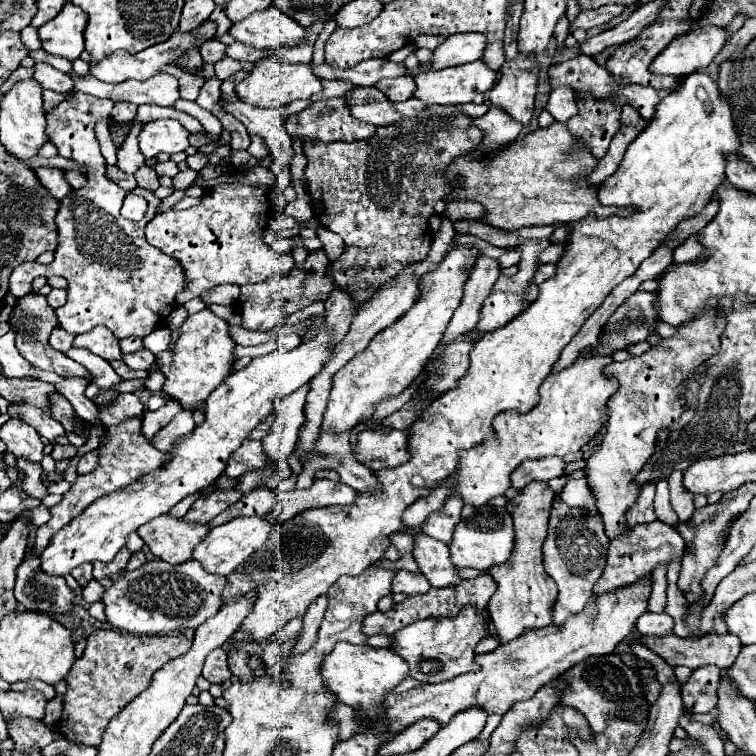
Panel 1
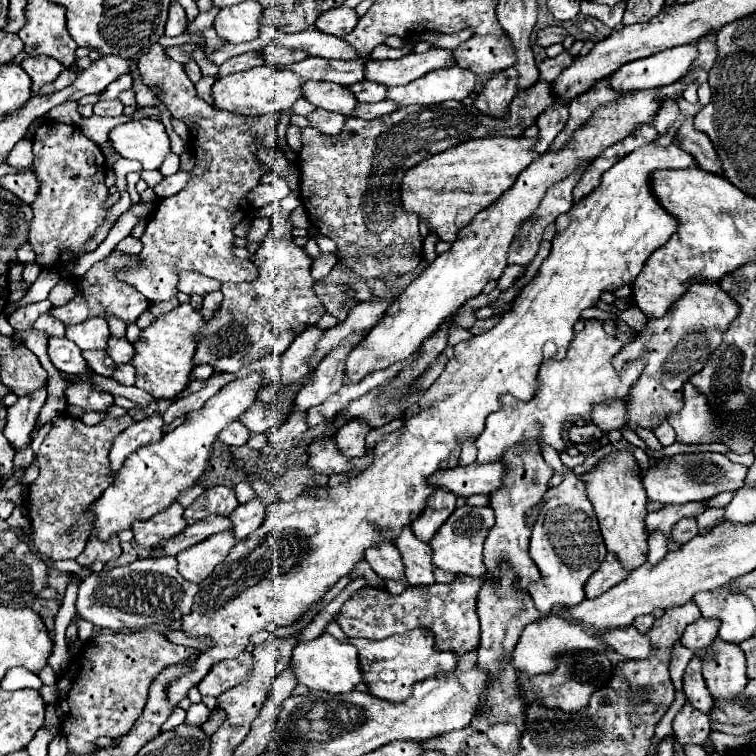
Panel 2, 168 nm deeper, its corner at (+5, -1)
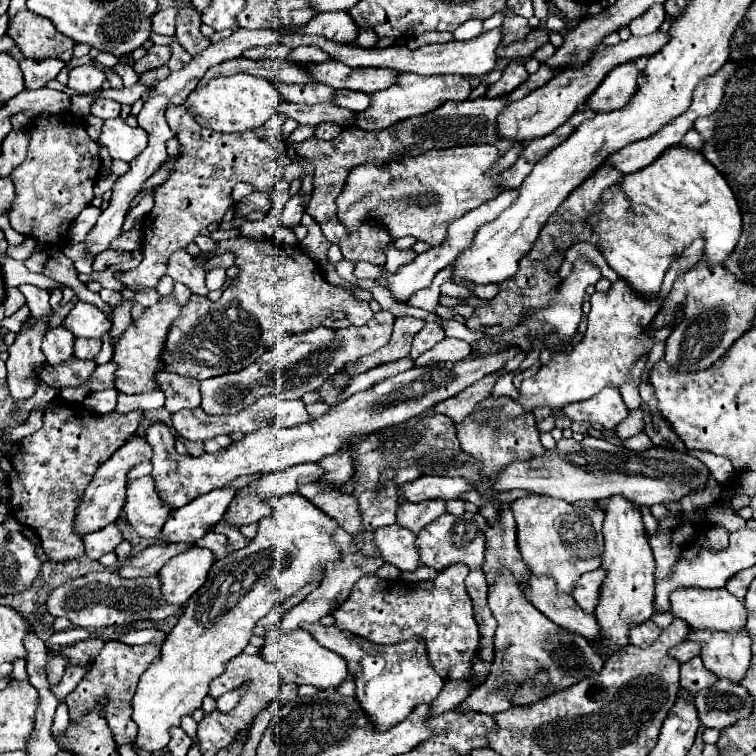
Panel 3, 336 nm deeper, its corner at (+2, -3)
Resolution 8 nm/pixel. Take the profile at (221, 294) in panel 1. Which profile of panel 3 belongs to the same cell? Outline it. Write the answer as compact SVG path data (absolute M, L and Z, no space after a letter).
M177 250L171 254L167 260L167 274L175 280L185 284L193 294L207 296L207 286L205 286L205 270L199 266L193 256L189 256L185 250Z

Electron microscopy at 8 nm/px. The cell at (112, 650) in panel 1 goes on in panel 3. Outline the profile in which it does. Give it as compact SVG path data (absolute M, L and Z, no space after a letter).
M105 642L101 654L93 660L93 668L85 674L85 678L77 684L77 688L65 698L69 706L69 716L71 720L79 720L87 708L95 708L99 700L109 698L107 704L107 724L113 732L113 738L117 744L133 744L137 736L137 726L131 720L131 698L135 694L137 682L141 674L149 668L149 664L159 656L159 646L157 644L143 644L143 646L127 646L121 642Z

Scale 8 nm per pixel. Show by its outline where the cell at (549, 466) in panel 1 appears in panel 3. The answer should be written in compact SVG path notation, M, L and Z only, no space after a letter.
M419 476L413 482L399 486L399 494L407 502L423 502L423 500L453 500L459 494L471 490L473 486L463 478L445 478L445 476Z

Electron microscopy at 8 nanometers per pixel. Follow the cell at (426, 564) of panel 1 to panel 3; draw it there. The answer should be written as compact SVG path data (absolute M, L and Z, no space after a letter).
M391 524L375 530L375 548L379 550L379 556L397 566L399 570L413 572L421 562L415 548L415 534L411 530Z

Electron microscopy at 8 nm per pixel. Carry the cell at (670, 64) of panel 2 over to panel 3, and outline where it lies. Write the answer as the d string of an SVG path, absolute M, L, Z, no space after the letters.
M635 62L617 66L615 70L611 70L607 78L603 78L603 82L599 84L599 90L595 90L595 94L591 94L591 98L587 100L587 106L593 112L601 112L601 114L619 110L629 102L631 94L635 94L639 76L641 72L637 70Z

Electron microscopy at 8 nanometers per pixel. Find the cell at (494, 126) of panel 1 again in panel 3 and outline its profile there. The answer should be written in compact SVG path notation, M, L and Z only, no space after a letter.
M509 62L509 66L503 70L503 76L499 82L491 84L489 90L487 90L487 98L499 98L499 96L505 96L509 92L513 92L519 84L523 84L527 80L527 70L523 66L523 62Z

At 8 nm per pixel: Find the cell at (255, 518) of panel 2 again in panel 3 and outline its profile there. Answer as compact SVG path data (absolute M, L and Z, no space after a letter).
M209 530L209 532L197 542L197 546L199 546L199 548L209 548L209 550L213 552L215 560L219 560L219 558L225 558L225 556L227 556L225 542L227 542L227 538L225 538L223 534L217 534L217 532Z

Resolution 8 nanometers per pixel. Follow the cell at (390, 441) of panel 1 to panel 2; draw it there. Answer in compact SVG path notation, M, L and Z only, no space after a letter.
M316 440L308 446L308 464L322 474L338 474L352 470L352 458L344 456L340 448L336 448L336 440Z

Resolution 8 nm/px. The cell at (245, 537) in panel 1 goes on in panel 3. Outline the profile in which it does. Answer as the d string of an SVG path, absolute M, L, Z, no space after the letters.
M197 546L173 556L159 570L161 598L167 604L185 604L203 586L213 562L213 552Z

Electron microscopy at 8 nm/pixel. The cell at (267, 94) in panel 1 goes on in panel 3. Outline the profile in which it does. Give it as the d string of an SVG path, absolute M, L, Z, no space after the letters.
M233 74L233 76L219 76L207 82L207 86L195 88L187 100L185 108L197 118L203 128L233 134L233 132L247 132L259 128L267 122L279 108L281 98L275 86L267 78L257 78L251 74Z

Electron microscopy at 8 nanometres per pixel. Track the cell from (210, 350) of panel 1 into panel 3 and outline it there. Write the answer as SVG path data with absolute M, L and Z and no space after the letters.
M163 296L157 304L143 310L141 318L133 320L127 330L121 334L121 338L113 346L113 358L111 362L117 364L115 372L115 390L123 394L141 394L149 390L157 390L157 382L153 376L161 370L161 352L165 344L165 336L169 330L169 324L179 316L181 306L169 298Z

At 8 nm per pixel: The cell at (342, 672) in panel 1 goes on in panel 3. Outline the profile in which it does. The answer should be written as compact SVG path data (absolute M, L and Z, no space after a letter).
M279 624L267 628L267 636L265 636L261 654L267 662L277 666L283 682L311 684L311 686L317 686L319 690L325 690L325 688L341 686L349 674L347 662L339 654L323 648L309 632L305 632L305 630L283 632L283 630L279 630Z

